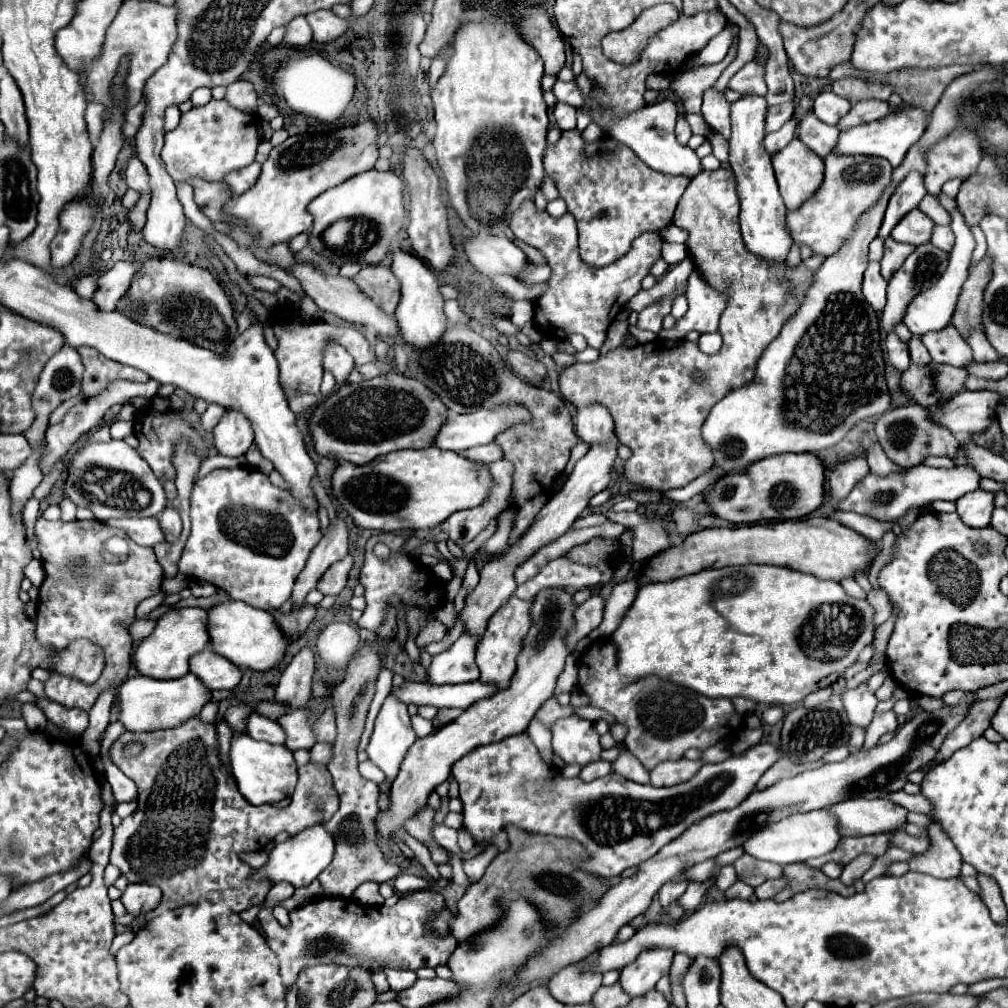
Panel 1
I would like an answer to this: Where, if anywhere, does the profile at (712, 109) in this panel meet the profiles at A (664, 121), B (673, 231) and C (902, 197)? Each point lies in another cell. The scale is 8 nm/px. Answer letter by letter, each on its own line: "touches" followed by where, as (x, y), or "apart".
A: apart
B: apart
C: apart

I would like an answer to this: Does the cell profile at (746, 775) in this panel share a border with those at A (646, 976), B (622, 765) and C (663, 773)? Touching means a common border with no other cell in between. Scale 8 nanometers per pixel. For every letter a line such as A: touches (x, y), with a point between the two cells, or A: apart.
A: apart
B: touches (629, 778)
C: touches (678, 783)

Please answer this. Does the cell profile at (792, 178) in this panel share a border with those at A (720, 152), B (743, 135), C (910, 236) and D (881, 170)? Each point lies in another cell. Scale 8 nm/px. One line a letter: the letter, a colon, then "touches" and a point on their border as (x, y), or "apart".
A: apart
B: touches (777, 184)
C: apart
D: touches (815, 192)

